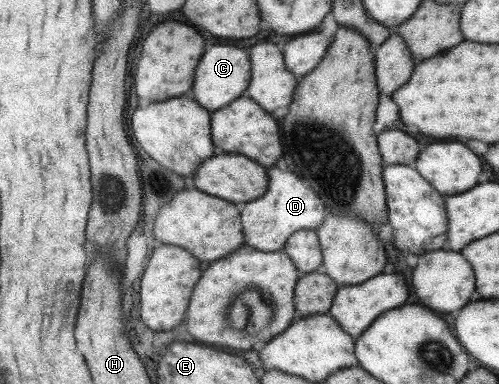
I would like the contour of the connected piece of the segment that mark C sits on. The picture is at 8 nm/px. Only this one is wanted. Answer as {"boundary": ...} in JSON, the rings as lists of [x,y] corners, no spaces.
{"boundary":[[[213,45],[199,59],[197,69],[195,69],[193,87],[185,95],[195,99],[207,111],[217,111],[217,109],[229,105],[233,99],[237,99],[243,93],[243,89],[250,81],[249,67],[249,57],[243,49],[231,47],[231,45]]]}

